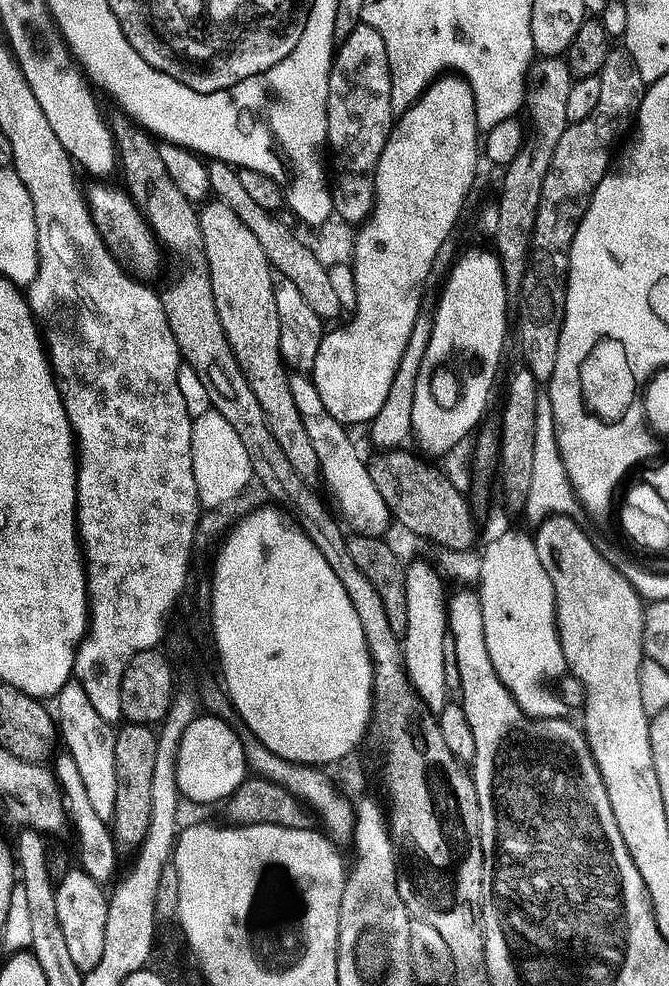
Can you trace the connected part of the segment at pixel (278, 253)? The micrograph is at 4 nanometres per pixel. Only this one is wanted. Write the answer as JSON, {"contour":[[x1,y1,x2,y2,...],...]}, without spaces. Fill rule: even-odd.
{"contour":[[211,161,207,167,213,195,219,203,234,210,242,224,252,234,255,234,256,239,266,251,266,256,273,269,284,280,293,282,294,286,301,291,302,298,306,300,314,314,318,314,320,320,331,322,331,320,338,319,342,314,344,301,333,289,327,265,315,256,309,245,306,246,300,242,284,223,276,220,278,218,273,213,264,210,262,206,258,205,258,202,255,202,254,198,251,198,247,183,237,169,220,161]]}

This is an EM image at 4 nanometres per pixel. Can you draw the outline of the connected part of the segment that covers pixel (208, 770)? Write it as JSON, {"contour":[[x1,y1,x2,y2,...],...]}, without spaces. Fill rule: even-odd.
{"contour":[[199,716,183,734,178,756,178,786,181,797,194,804,225,803,250,776,246,744,224,720]]}

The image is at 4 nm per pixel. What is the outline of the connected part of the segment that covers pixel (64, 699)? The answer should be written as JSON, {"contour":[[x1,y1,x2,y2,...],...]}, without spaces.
{"contour":[[71,680,56,698,58,710,58,734,62,742,68,746,67,755,74,758,78,766,78,774,82,774,82,782,86,785,86,795,90,797,90,806,94,806,98,818,111,821,115,814,117,801,118,777,115,769,115,744,117,729,98,714,98,710,90,703,86,690,77,680]]}

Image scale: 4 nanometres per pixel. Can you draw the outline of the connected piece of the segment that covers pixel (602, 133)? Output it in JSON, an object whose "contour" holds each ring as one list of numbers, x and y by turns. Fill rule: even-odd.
{"contour":[[609,51,606,66,600,71,599,78,602,82,602,99,598,102,598,110,594,110,586,122,569,124,552,160,553,168,558,164,576,164,576,168,568,168,568,172,564,172,564,188,572,188,572,196,580,196,580,192,588,192,588,188,599,187,610,174,613,167,612,151,620,135,631,124,633,127,640,115,640,103,644,101,646,81,627,51]]}

